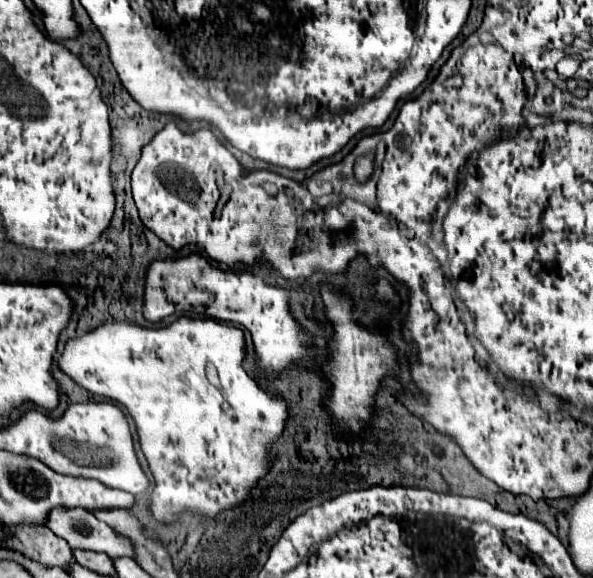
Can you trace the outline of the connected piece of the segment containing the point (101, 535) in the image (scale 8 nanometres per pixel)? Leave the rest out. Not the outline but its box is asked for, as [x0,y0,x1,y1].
[46,507,132,557]

